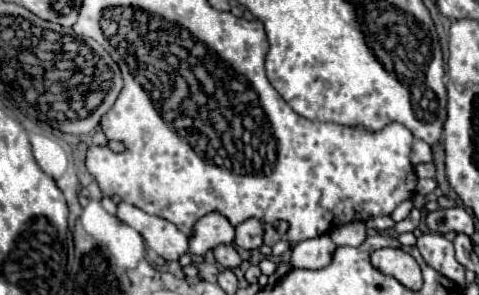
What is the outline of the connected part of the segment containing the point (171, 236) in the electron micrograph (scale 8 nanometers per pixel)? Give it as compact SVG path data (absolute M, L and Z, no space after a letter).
M121 202L117 206L117 218L125 224L131 224L141 236L145 234L147 248L163 256L165 260L179 260L183 254L189 252L189 238L175 228L175 224L159 218L149 216L143 210Z

